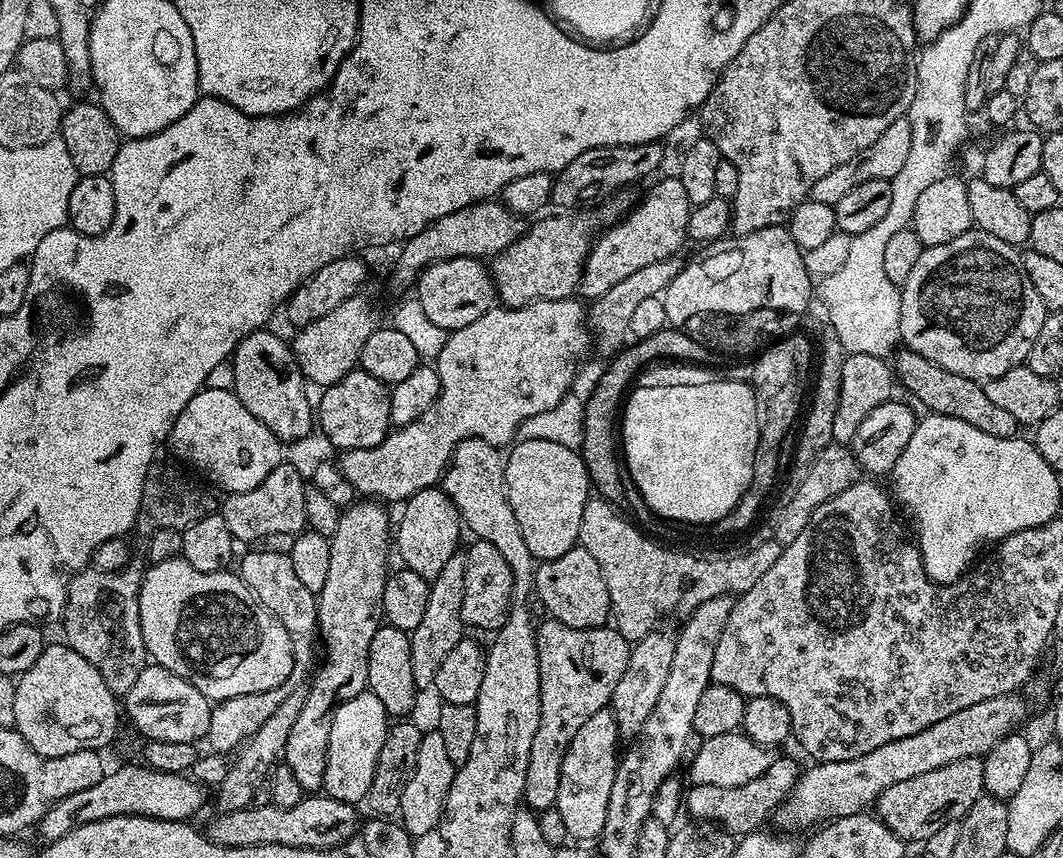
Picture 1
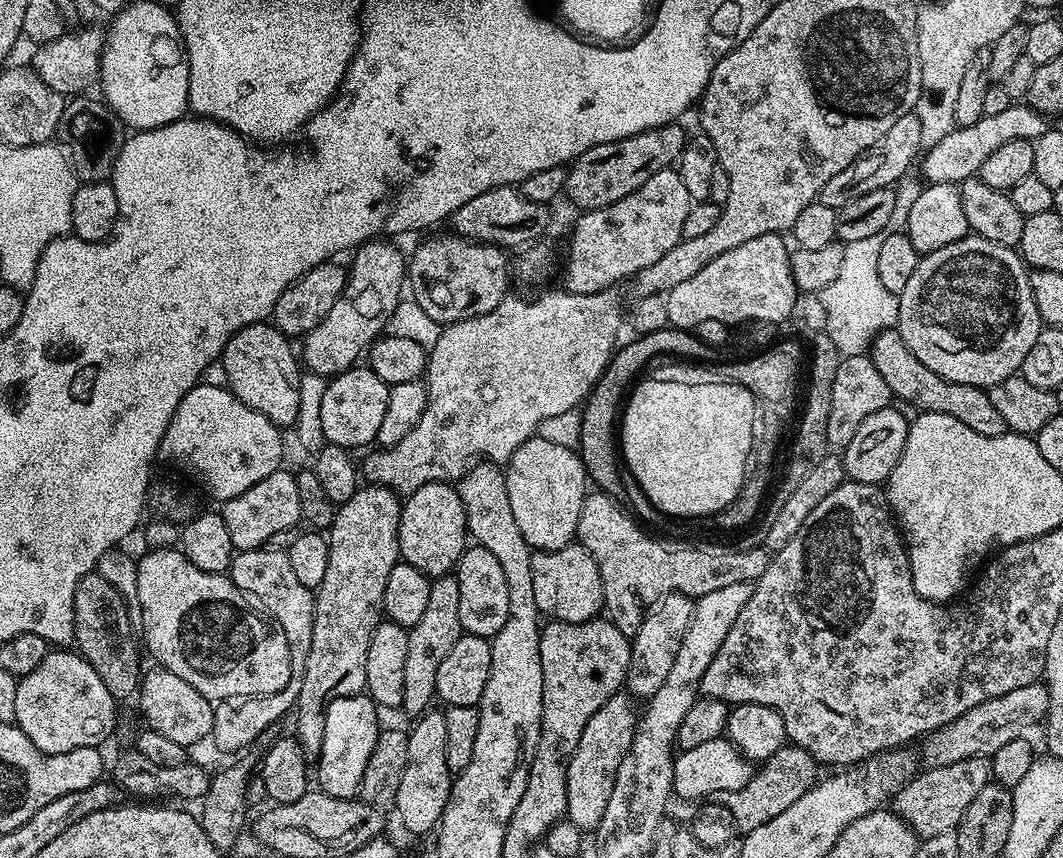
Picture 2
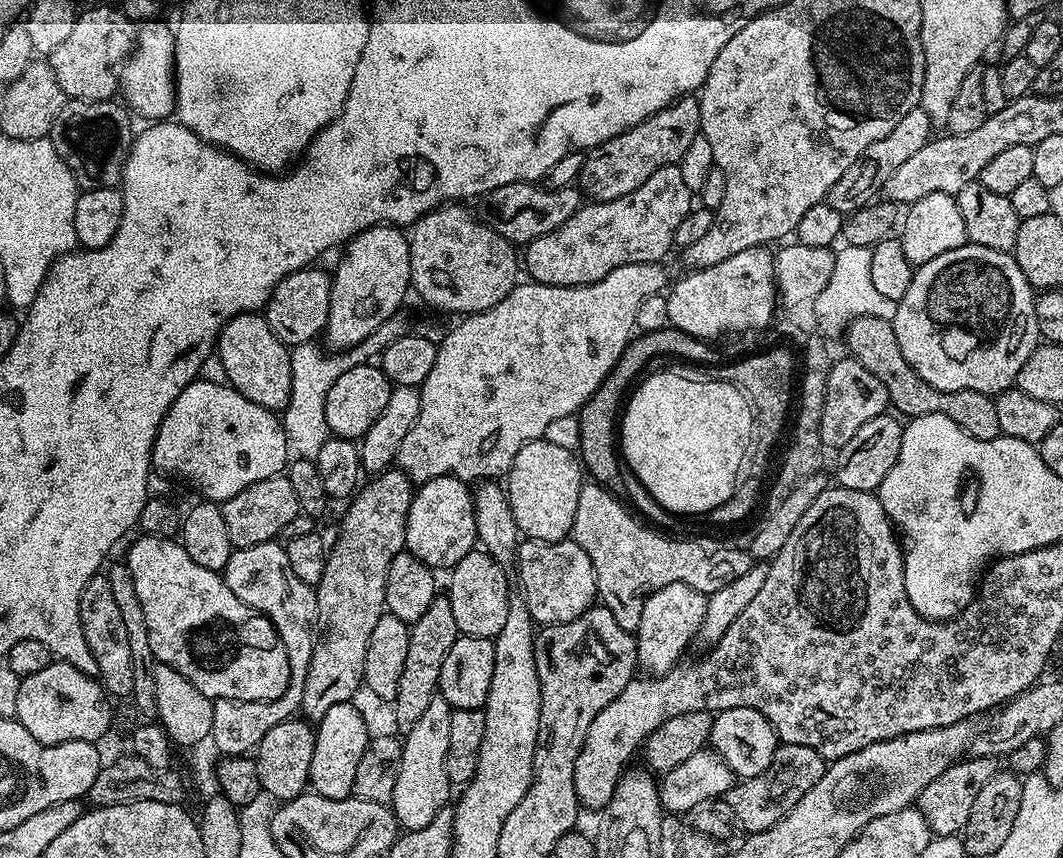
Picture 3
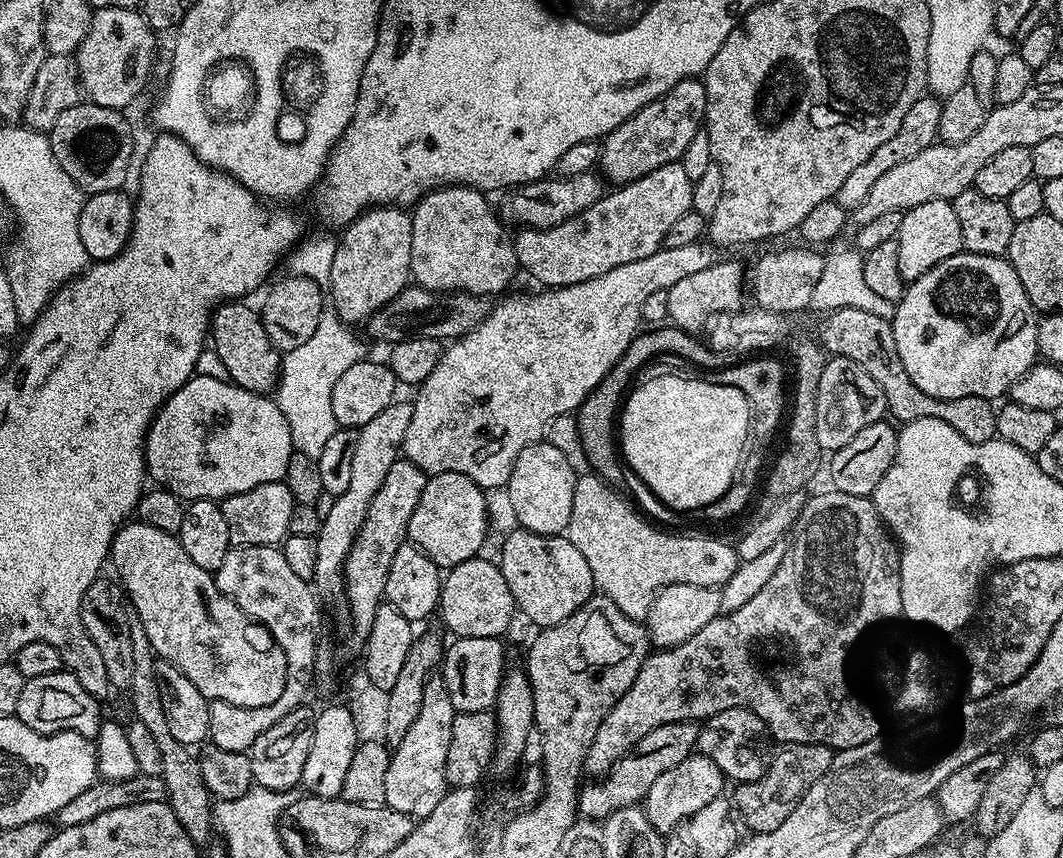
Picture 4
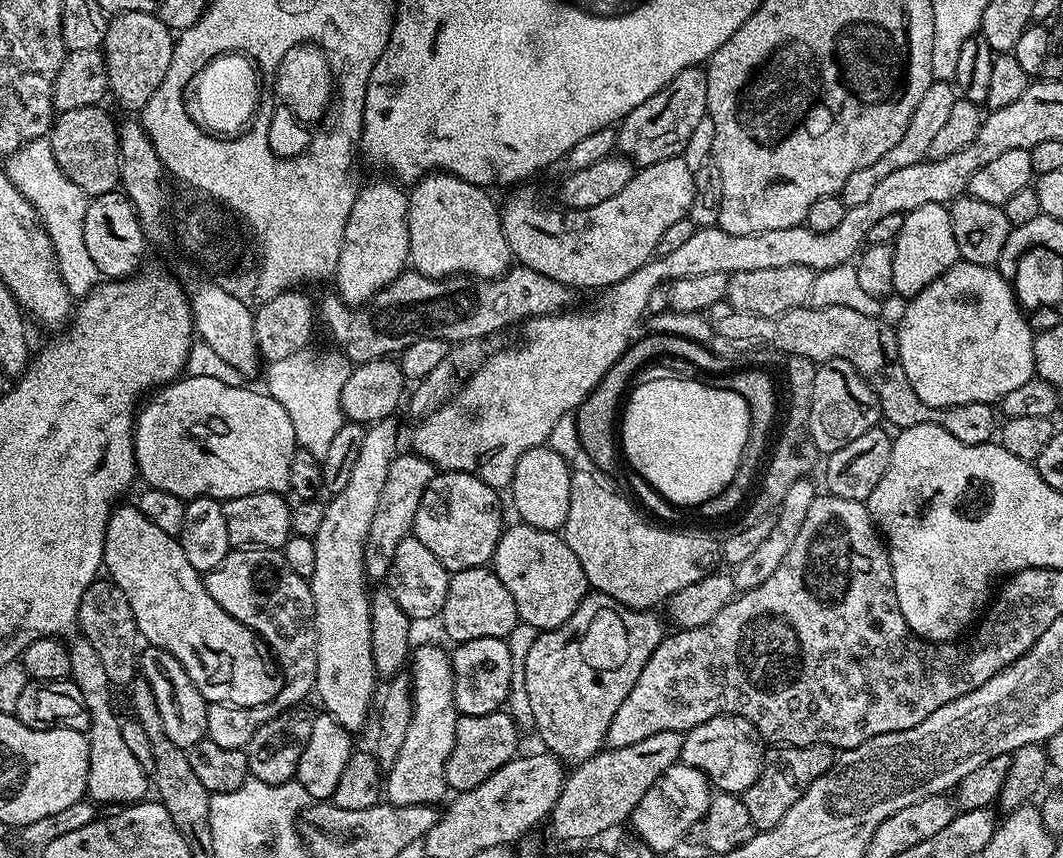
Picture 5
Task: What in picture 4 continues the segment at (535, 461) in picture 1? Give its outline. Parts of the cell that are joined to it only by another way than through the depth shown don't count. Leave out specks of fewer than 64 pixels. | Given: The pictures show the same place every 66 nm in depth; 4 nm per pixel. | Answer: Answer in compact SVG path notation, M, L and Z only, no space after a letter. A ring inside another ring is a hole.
M547 442L531 444L518 454L514 462L512 477L508 479L506 493L512 499L512 512L516 515L515 523L521 528L530 530L534 534L543 536L559 536L562 532L562 526L568 522L568 508L574 506L574 486L576 485L577 471L569 465L566 454L558 450L558 446Z

